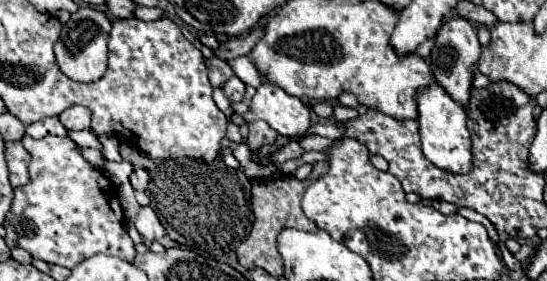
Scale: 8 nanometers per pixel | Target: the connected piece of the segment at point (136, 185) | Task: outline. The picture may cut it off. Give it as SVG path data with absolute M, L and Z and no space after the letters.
M134 170L130 174L130 184L134 190L146 190L148 188L148 172L146 170Z

